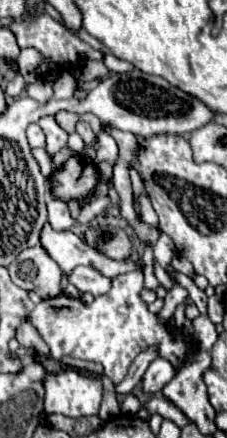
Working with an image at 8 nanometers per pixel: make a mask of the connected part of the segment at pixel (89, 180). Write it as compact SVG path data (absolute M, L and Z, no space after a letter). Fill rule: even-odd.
M71 155L63 163L63 167L53 171L51 179L55 183L55 187L51 189L53 199L61 199L65 203L69 203L71 199L77 199L85 203L97 189L99 171L85 157Z

